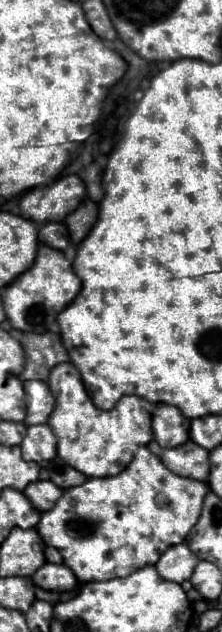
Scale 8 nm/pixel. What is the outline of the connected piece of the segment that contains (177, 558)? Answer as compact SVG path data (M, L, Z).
M180 543L180 545L168 547L162 553L160 561L156 563L156 571L166 581L182 583L182 581L186 581L186 579L192 577L196 563L198 563L198 557L188 549L188 545Z

